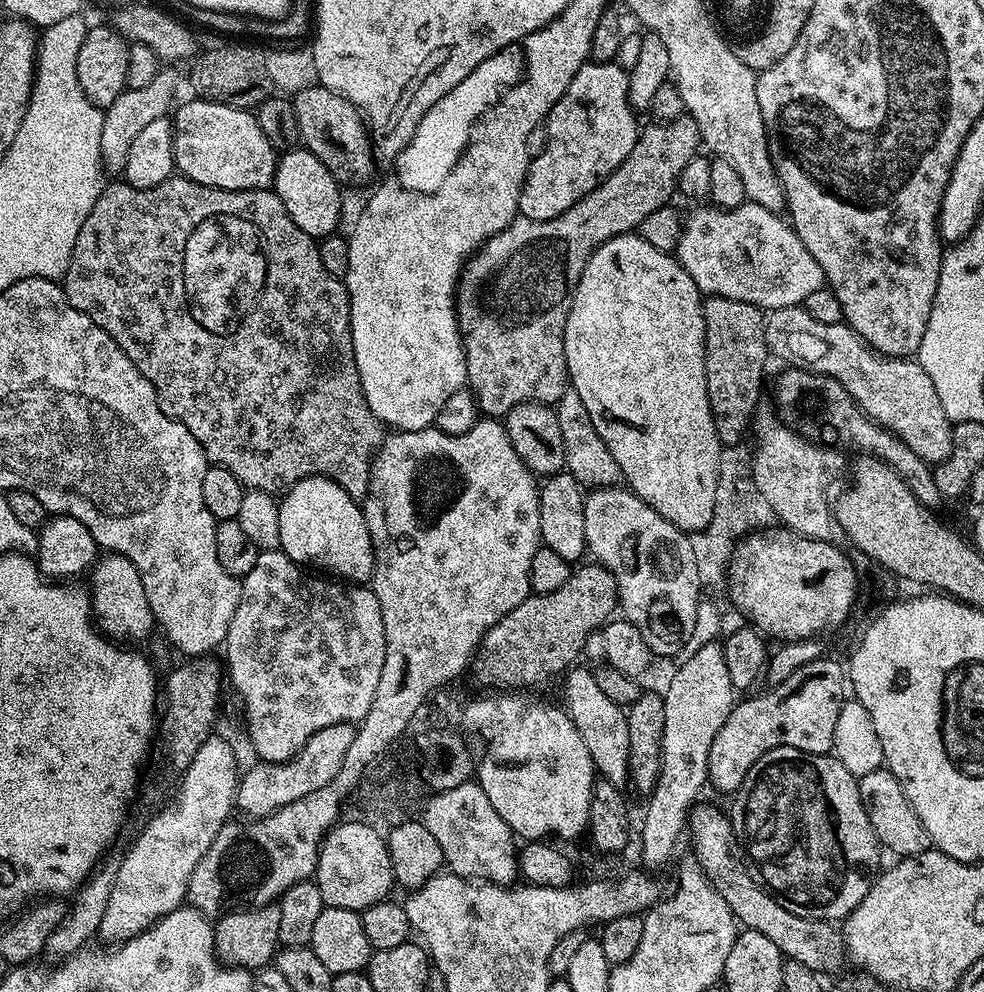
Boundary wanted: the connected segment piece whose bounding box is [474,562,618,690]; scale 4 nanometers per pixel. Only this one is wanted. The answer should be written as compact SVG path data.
M581 563L579 565L581 568L577 567L572 571L570 578L566 578L566 582L562 582L562 586L558 586L558 590L529 594L521 604L514 606L514 610L510 610L510 614L503 616L484 635L484 641L474 656L476 676L482 683L493 684L494 687L500 688L496 690L524 690L520 688L540 684L543 680L550 679L551 676L558 675L557 677L559 677L565 669L577 663L576 655L583 650L584 643L592 636L592 631L602 629L609 620L613 619L618 608L616 579L601 564L587 563Z

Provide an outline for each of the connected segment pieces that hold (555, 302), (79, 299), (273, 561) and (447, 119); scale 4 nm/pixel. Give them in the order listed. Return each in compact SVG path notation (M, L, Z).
M687 114L678 117L676 120L652 122L649 125L645 132L643 129L637 135L634 150L630 150L630 154L624 159L622 166L618 166L618 170L610 173L605 180L601 180L594 190L590 190L590 194L586 194L581 200L574 202L574 206L570 206L570 210L558 214L558 218L550 218L549 220L535 220L525 216L511 220L501 232L491 236L477 252L473 252L472 259L464 265L464 270L460 274L460 282L456 285L456 321L460 327L460 340L464 344L464 360L468 371L466 384L472 395L475 396L476 405L480 407L480 411L485 417L503 418L508 415L510 410L514 410L514 406L519 404L547 404L552 406L562 398L564 392L569 391L568 367L564 353L564 331L566 330L566 318L570 314L570 306L572 305L572 293L575 292L578 282L582 278L582 270L586 266L586 262L590 262L592 255L607 240L639 229L642 218L646 218L646 214L665 207L671 201L668 199L672 195L674 197L677 195L682 166L686 166L686 162L693 160L702 148L700 131L696 121Z
M173 174L166 182L158 182L158 186L149 188L135 188L127 182L119 183L109 183L105 187L94 202L90 214L86 214L82 230L78 230L70 266L62 281L70 306L74 306L74 310L82 310L82 314L102 326L102 330L106 330L106 334L118 342L122 354L126 354L126 358L138 366L150 386L154 386L161 410L170 418L182 422L182 426L186 426L186 430L198 438L209 465L230 470L230 474L234 474L234 478L238 478L245 489L257 488L263 492L280 494L300 480L325 476L327 480L342 486L342 490L346 490L353 500L363 501L368 494L372 458L383 444L386 432L370 410L362 390L352 341L352 307L348 301L347 283L322 266L319 243L290 219L286 214L286 206L282 206L272 190L243 188L241 192L235 192L225 188L211 188L179 174Z
M279 550L261 551L258 562L254 562L254 570L242 578L238 610L234 610L234 618L230 622L230 630L226 641L228 648L228 664L226 660L226 676L232 679L240 700L244 703L244 716L248 719L248 740L257 752L259 759L265 764L281 764L292 759L318 730L326 726L343 724L355 714L363 714L370 710L370 702L374 702L374 690L378 690L378 678L382 678L382 662L386 658L386 630L382 630L382 606L378 606L378 598L371 587L361 586L356 582L341 582L336 578L321 578L319 575L307 576L301 565L295 564L286 553Z
M519 43L508 44L485 62L480 62L449 94L444 94L423 115L414 138L397 156L400 186L411 192L436 192L468 144L472 128L487 111L524 75L525 54Z

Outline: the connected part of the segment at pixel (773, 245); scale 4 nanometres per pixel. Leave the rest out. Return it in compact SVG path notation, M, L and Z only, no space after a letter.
M749 200L730 209L705 205L687 213L682 238L674 253L681 266L694 278L695 285L703 295L737 298L771 312L801 305L815 290L825 287L821 266L814 261L806 246L802 246L801 239L791 225L785 219L780 220L777 213Z

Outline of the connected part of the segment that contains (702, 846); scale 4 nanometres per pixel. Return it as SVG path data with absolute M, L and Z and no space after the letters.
M697 803L688 814L686 828L690 836L692 832L695 860L702 866L714 890L718 890L718 894L726 898L726 906L730 906L733 917L747 931L770 938L770 942L778 946L784 957L802 962L818 974L832 972L846 960L844 938L841 929L835 923L790 914L790 910L786 910L786 906L782 906L774 897L769 896L756 877L749 872L740 841L736 839L736 831L733 830L731 819L725 813L723 816L712 804Z

